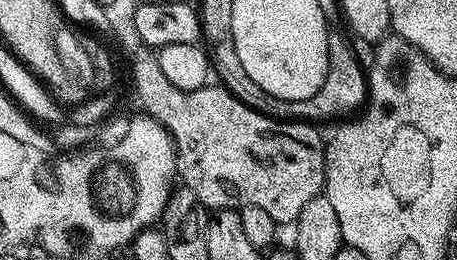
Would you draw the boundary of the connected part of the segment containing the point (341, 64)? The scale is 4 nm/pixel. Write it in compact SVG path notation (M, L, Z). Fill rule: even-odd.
M331 33L328 38L328 74L321 92L315 96L310 96L308 100L280 100L279 97L270 96L264 92L258 84L254 85L254 90L260 90L254 94L254 110L267 114L279 120L299 120L305 122L317 122L316 120L326 120L328 118L338 118L352 110L357 111L367 101L367 85L362 72L354 58L354 54L347 42L338 33Z

